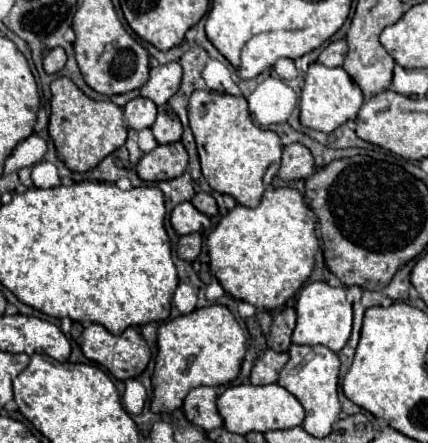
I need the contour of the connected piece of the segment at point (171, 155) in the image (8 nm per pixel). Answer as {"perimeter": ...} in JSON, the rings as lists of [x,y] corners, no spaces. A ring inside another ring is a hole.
{"perimeter":[[[180,141],[158,145],[138,163],[138,177],[144,181],[164,181],[180,177],[188,167],[188,153]]]}

